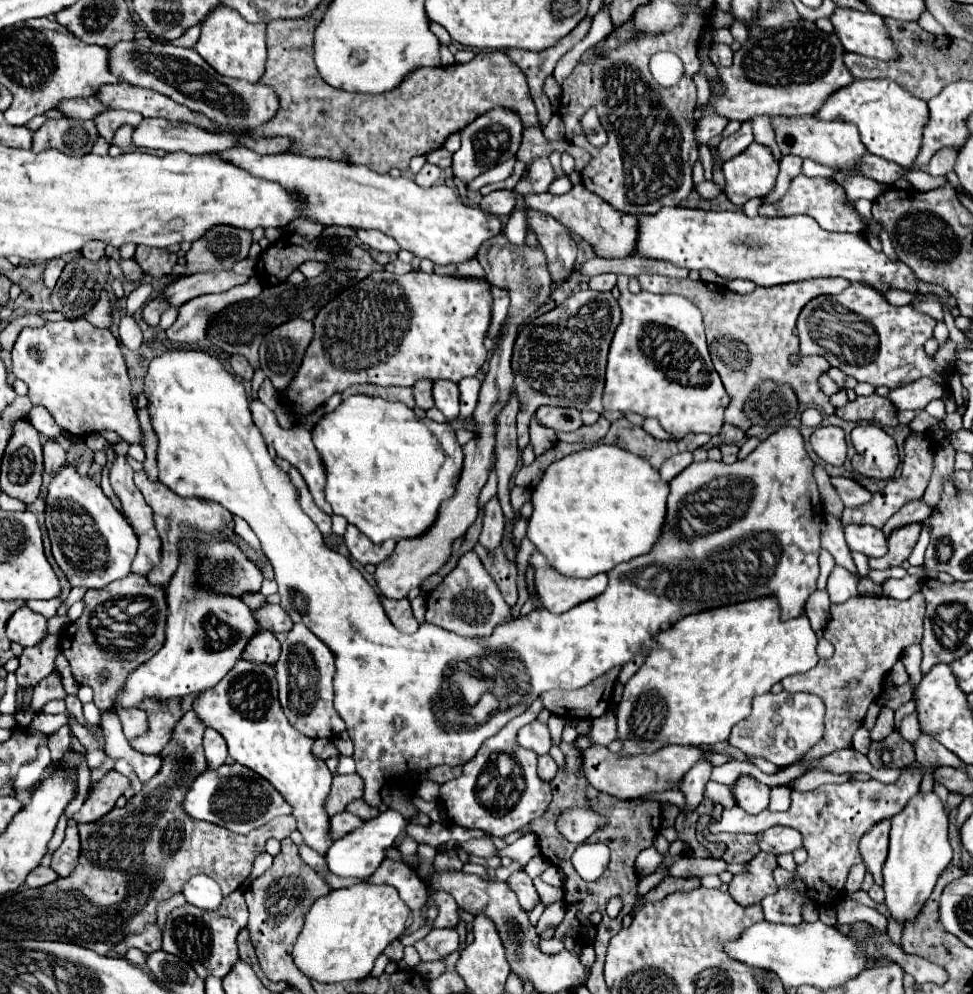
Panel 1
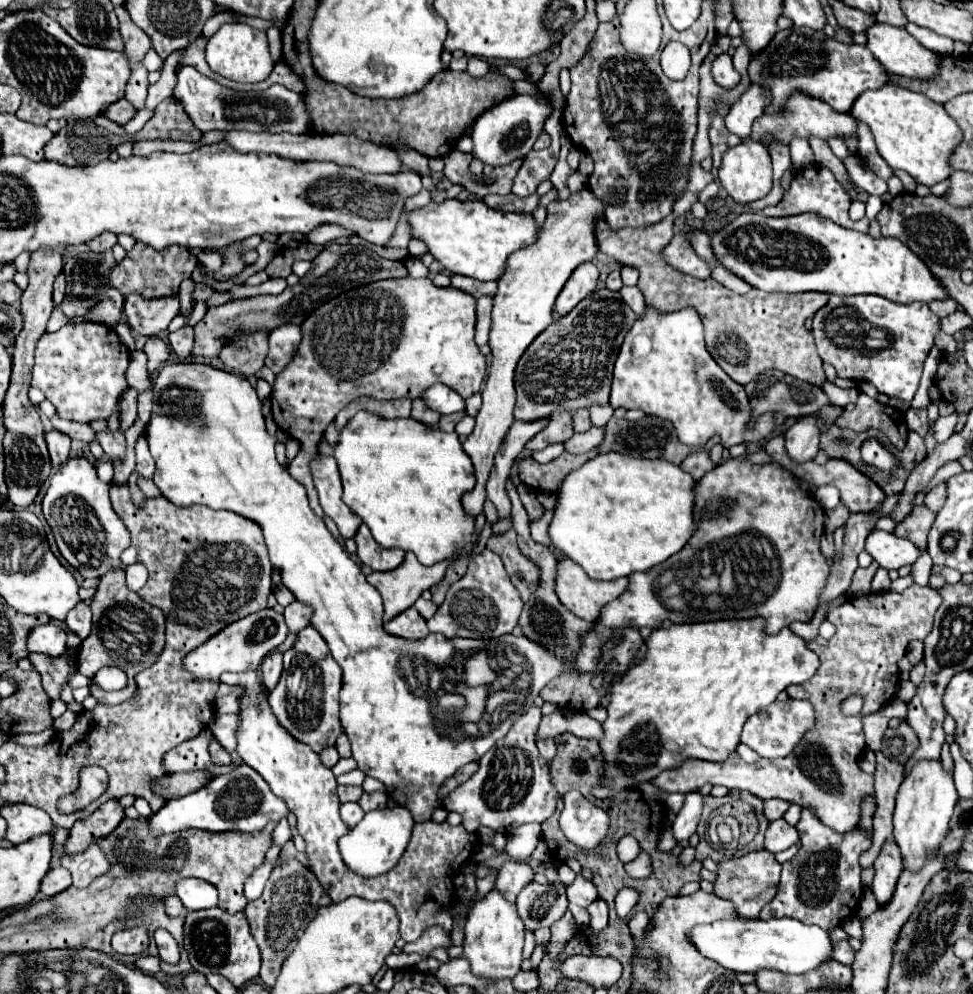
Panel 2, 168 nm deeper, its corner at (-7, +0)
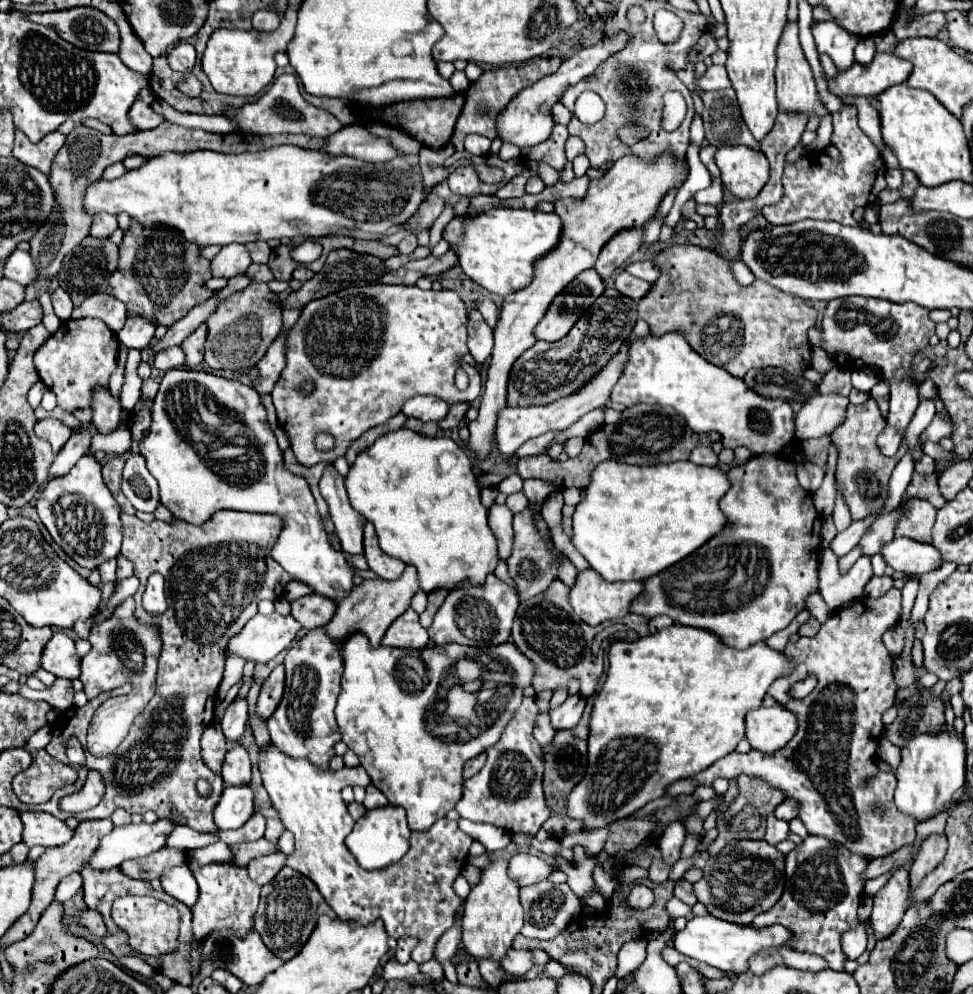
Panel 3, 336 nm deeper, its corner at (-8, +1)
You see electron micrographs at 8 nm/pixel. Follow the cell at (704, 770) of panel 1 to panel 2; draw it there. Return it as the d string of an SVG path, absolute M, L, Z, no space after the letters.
M699 789L685 793L685 805L679 811L677 819L673 821L673 833L677 841L687 841L695 833L703 811L703 803L705 803L705 795Z

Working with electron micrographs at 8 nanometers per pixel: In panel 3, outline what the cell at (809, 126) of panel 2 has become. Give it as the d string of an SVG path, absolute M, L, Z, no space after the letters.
M788 22L784 26L784 32L782 32L778 48L776 48L776 58L778 58L778 64L776 64L775 68L778 108L784 110L784 112L806 112L808 116L818 114L820 118L828 116L828 110L818 100L812 70L810 70L810 66L808 66L808 62L804 58L800 42L798 42L798 22Z

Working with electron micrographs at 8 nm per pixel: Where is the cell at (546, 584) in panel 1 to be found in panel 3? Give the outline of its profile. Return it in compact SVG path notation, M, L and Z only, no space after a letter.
M588 568L578 572L578 580L574 588L570 588L570 604L574 612L590 626L598 626L604 620L614 620L622 618L628 614L632 600L644 590L642 582L608 582L604 580L596 570Z

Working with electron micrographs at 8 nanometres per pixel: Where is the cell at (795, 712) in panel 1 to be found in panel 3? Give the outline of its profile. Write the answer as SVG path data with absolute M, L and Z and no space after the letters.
M754 708L746 714L746 738L754 750L774 752L782 748L796 732L798 720L784 708Z

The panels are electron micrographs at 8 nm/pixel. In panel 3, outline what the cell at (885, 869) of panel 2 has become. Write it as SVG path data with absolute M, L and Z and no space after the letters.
M904 868L892 870L892 878L888 884L874 896L874 910L872 910L872 930L874 938L882 940L890 936L904 912L908 910L910 900L910 878Z

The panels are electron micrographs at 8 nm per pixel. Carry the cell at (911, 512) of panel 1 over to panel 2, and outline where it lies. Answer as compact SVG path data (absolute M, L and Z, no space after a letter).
M945 483L937 485L935 489L931 489L927 495L925 495L925 507L931 509L933 513L941 511L941 507L945 505L945 499L947 499L947 493L945 493Z

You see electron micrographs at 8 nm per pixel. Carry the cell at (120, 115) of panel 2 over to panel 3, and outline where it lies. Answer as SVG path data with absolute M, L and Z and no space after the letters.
M140 98L136 99L136 102L132 104L130 108L130 118L134 120L134 124L138 124L140 130L150 130L150 128L156 128L164 122L164 116L162 114L156 114L146 102L142 102Z

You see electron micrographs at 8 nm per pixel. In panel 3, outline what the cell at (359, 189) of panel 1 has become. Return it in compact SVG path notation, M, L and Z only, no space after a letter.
M492 208L476 218L458 216L444 230L444 238L458 252L460 268L466 276L488 292L504 298L532 282L534 264L556 248L560 234L562 220L558 214L508 208Z

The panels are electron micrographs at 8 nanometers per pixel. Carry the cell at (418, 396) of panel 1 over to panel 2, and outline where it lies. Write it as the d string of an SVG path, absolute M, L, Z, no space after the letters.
M417 397L417 399L413 401L411 417L417 419L417 421L423 421L423 423L427 423L427 425L433 425L433 423L439 421L439 413L433 411L433 409L431 409L431 407L421 399L421 397Z

